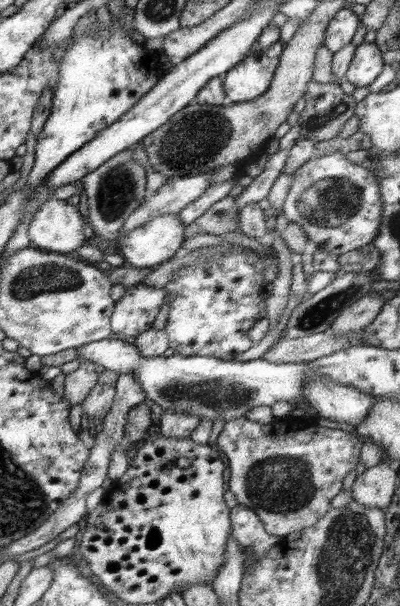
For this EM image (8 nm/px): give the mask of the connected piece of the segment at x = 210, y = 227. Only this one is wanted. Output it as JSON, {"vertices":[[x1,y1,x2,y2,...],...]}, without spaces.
{"vertices":[[226,196,214,203,204,215,186,226,186,229,192,233,202,232,214,235,234,231,239,228,238,211,240,209,235,199,232,196]]}

